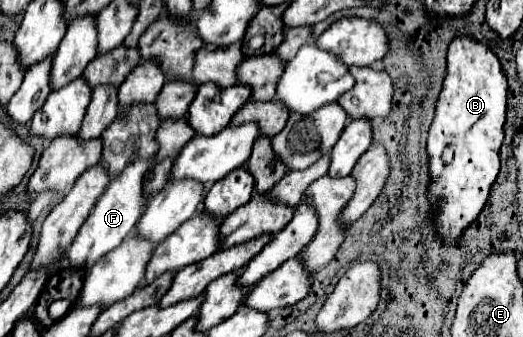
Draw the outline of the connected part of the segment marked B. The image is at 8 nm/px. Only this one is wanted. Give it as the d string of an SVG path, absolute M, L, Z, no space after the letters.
M456 36L448 48L448 74L428 132L432 174L430 198L434 200L436 194L446 198L446 208L440 218L440 234L446 244L458 242L462 232L476 220L498 176L498 152L504 140L506 122L506 94L506 74L488 44L472 36Z

